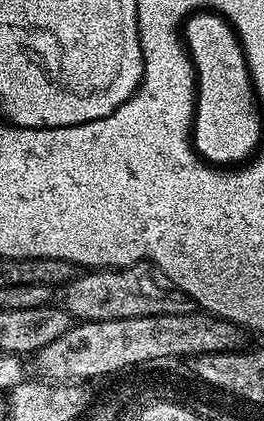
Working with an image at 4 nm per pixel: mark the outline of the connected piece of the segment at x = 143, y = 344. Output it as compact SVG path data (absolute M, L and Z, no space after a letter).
M210 314L185 316L138 316L124 320L76 323L57 342L34 353L35 368L44 381L56 384L91 382L94 376L123 374L136 366L151 366L161 358L194 358L210 352L242 349L244 329L232 320Z

